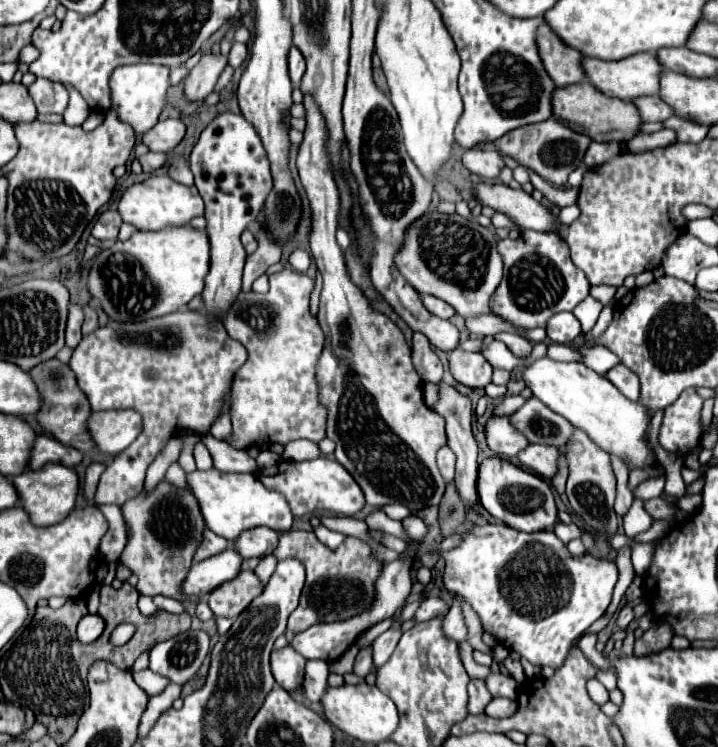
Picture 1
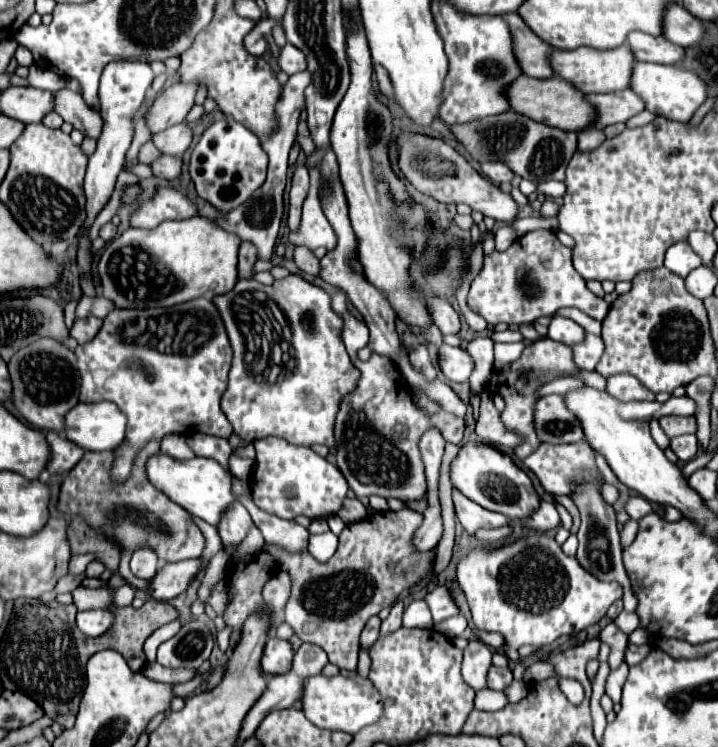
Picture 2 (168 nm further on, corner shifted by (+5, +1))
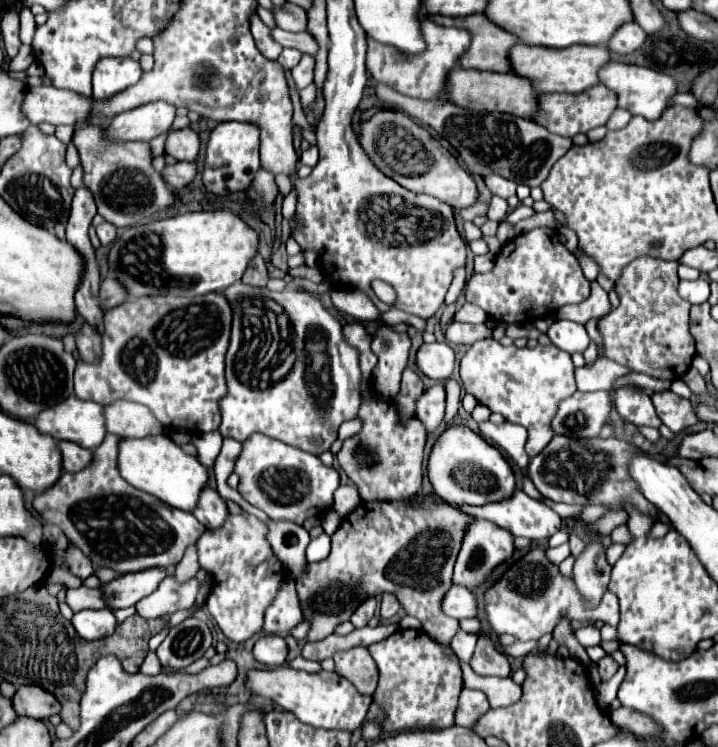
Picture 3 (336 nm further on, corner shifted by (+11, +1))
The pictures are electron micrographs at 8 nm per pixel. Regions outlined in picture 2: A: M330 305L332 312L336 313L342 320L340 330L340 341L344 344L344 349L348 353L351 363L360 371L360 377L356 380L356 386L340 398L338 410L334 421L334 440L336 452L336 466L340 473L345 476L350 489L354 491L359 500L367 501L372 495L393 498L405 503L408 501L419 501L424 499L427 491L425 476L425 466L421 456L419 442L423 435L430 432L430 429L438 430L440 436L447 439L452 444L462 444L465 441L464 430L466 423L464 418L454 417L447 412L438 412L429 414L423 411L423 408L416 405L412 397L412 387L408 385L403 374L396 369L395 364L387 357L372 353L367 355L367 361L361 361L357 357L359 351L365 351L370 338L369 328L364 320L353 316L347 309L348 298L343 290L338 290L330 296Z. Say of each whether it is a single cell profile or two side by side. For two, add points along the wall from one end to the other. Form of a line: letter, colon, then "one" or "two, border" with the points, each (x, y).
A: one

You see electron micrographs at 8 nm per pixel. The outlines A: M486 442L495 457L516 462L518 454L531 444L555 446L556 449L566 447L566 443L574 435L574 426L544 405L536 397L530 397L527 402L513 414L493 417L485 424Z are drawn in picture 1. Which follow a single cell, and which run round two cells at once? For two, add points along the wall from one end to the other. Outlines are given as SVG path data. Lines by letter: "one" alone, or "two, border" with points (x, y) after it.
A: two, border (511, 414), (510, 420), (512, 424), (531, 443)

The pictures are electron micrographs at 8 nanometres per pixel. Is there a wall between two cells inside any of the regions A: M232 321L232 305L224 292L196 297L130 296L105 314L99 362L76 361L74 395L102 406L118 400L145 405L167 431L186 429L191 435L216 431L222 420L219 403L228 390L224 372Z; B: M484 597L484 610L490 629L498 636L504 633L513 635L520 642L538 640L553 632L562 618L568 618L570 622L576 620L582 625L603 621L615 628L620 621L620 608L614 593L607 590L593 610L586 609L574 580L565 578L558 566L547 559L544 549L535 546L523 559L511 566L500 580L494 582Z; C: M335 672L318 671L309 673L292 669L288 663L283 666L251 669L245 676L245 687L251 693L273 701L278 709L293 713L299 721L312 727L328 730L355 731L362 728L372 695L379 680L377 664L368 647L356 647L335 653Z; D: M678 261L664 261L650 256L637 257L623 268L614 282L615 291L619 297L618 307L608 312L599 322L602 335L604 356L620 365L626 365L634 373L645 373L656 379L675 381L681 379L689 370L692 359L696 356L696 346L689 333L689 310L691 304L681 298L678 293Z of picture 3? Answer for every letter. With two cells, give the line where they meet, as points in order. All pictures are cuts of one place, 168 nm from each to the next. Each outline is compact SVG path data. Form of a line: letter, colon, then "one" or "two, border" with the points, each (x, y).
A: one
B: one
C: two, border (335, 672), (344, 676), (360, 692), (371, 696)
D: one

